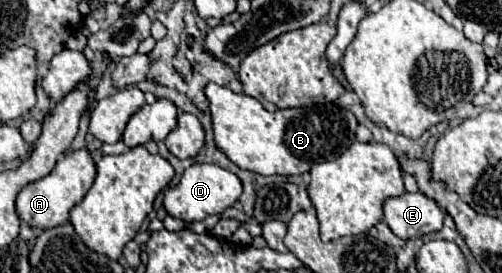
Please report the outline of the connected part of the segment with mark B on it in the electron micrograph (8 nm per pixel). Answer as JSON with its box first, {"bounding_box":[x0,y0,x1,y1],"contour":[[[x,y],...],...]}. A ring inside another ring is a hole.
{"bounding_box":[205,83,357,175],"contour":[[[209,83],[205,87],[209,99],[215,143],[241,169],[259,175],[303,175],[313,163],[341,157],[357,139],[357,119],[349,109],[335,103],[313,105],[301,109],[267,111],[249,95],[233,93],[229,87]]]}

